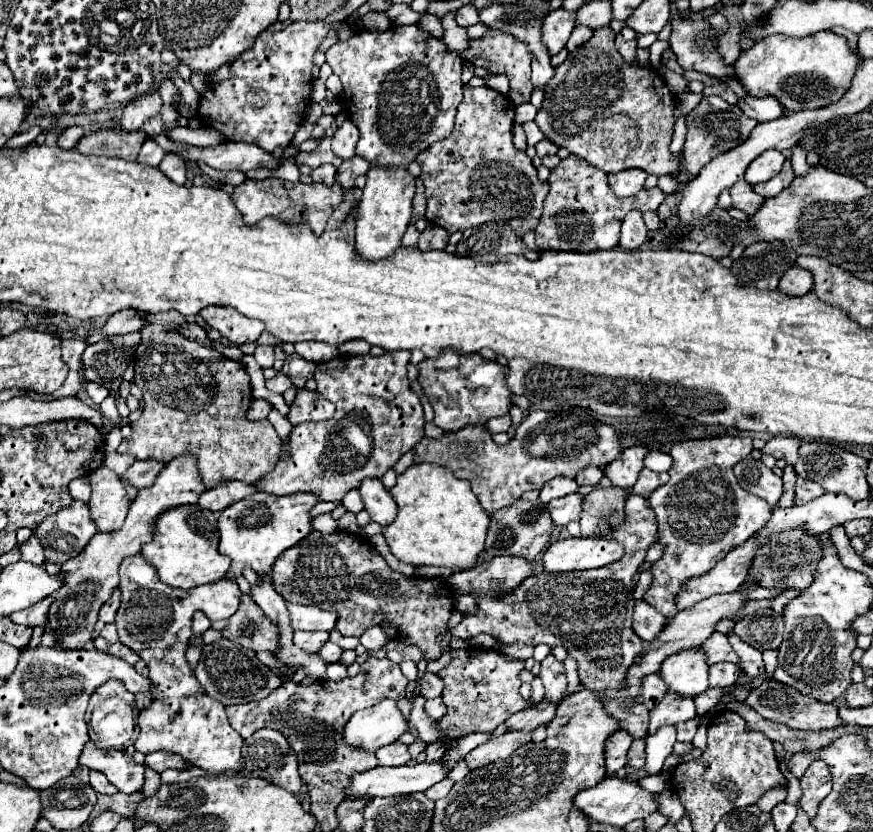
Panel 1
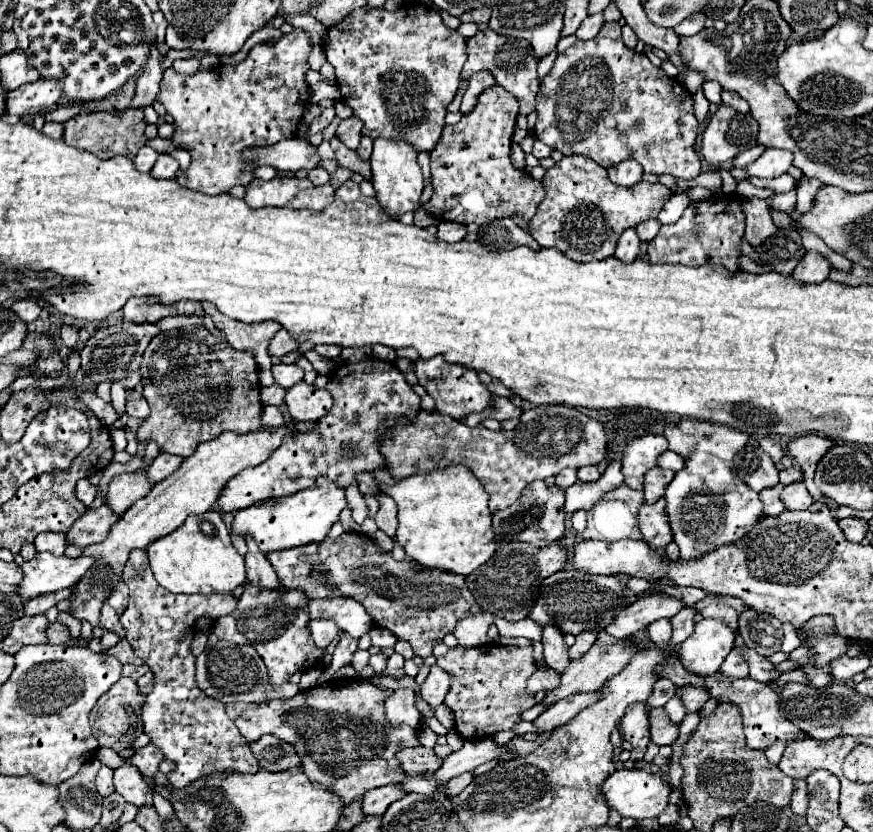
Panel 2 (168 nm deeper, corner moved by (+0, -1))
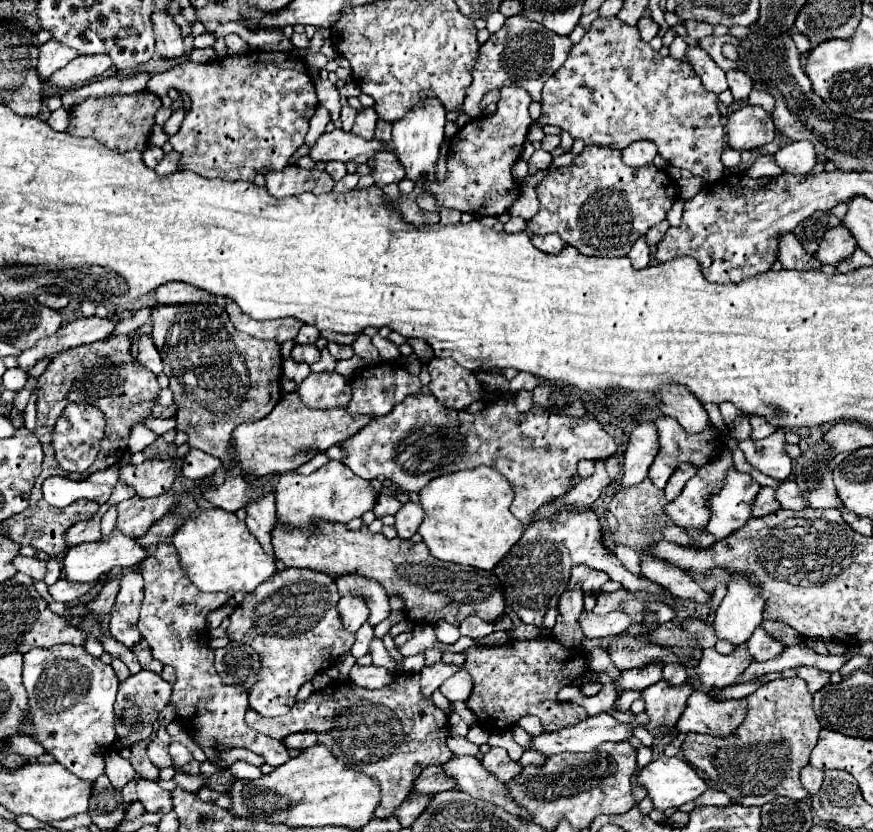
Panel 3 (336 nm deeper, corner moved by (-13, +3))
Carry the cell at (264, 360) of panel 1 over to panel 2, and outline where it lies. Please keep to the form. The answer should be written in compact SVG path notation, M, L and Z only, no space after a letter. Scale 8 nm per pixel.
M281 328L281 330L269 340L267 352L269 352L269 356L273 356L273 358L275 358L275 356L281 358L281 356L293 352L297 346L299 346L299 344L289 336L289 332L285 332L285 330Z

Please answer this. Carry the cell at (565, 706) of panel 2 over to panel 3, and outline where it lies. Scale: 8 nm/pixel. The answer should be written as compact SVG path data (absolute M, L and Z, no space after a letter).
M650 662L642 668L624 670L620 680L616 680L614 684L618 684L622 690L644 690L662 678L662 668L664 668L664 664Z

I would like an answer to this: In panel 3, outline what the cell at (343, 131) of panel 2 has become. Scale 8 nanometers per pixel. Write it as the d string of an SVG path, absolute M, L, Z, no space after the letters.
M362 108L356 116L356 122L352 126L352 132L356 136L362 136L362 138L374 138L374 128L376 128L376 120L378 120L378 114L374 112L374 108Z

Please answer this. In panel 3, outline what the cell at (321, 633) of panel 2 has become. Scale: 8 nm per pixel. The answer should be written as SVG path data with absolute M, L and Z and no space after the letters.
M354 594L342 596L338 602L338 610L340 610L346 630L350 630L350 632L356 632L368 620L368 614L370 614L366 600L362 596L354 596Z

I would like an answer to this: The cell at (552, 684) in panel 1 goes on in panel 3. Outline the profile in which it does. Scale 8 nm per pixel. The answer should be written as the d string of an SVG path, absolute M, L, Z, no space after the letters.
M576 584L574 588L566 588L562 592L558 602L558 620L552 630L552 636L558 638L558 642L566 644L566 648L576 648L584 640L582 628L578 628L578 616L584 610L582 600L582 588Z

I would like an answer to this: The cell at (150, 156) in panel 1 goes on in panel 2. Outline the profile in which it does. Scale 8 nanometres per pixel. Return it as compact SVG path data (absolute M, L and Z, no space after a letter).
M143 146L141 150L139 150L139 154L135 156L135 168L139 170L139 172L149 172L151 168L153 168L153 164L157 162L157 152L151 148L151 146Z

